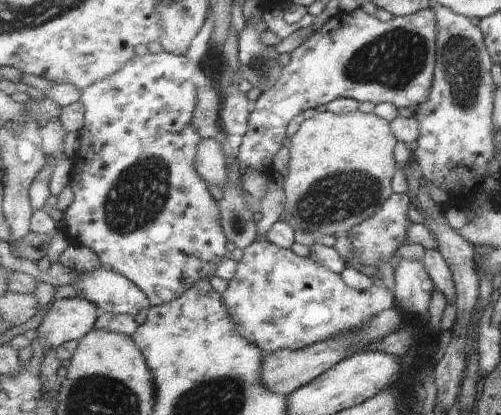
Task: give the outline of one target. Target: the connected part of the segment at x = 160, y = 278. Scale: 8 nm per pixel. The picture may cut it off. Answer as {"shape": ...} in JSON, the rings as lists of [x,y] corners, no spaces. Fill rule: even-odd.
{"shape":[[[162,52],[159,54],[150,53],[143,56],[134,56],[124,69],[105,77],[104,81],[93,83],[81,91],[81,101],[86,105],[86,115],[84,127],[78,132],[82,141],[80,151],[72,158],[71,175],[69,182],[74,190],[74,203],[67,209],[65,214],[65,227],[71,242],[82,243],[89,247],[100,257],[102,264],[115,269],[118,273],[124,274],[130,281],[133,281],[143,290],[151,301],[152,306],[161,306],[170,303],[188,291],[195,283],[202,279],[209,280],[215,275],[216,269],[231,244],[222,229],[222,217],[218,201],[210,195],[204,183],[204,178],[200,177],[196,169],[196,154],[198,147],[202,145],[202,135],[198,133],[198,128],[192,122],[194,111],[196,111],[196,101],[198,101],[198,84],[201,79],[207,79],[206,72],[201,66],[196,66],[186,56]]]}

